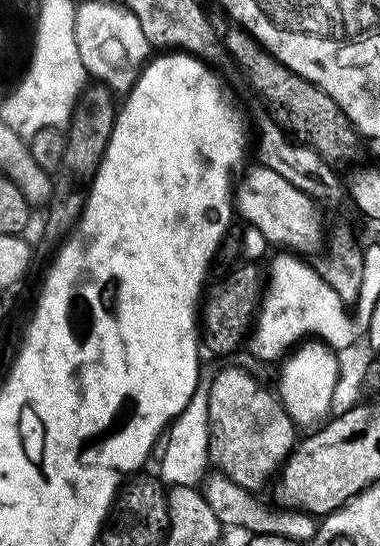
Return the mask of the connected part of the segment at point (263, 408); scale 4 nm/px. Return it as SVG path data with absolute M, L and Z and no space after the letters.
M224 368L206 388L209 404L209 461L217 464L219 471L249 490L259 490L279 473L283 463L298 443L298 426L288 416L283 404L272 396L244 368Z

